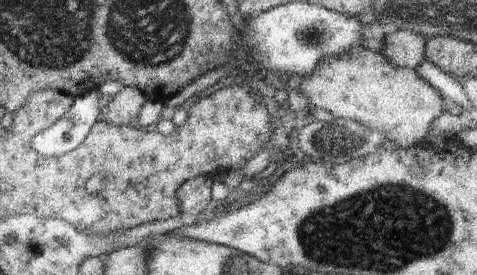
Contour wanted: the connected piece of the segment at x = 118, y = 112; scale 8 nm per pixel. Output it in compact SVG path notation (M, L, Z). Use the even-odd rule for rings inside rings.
M124 87L106 106L102 106L99 120L111 125L128 125L137 118L147 100L137 88Z

